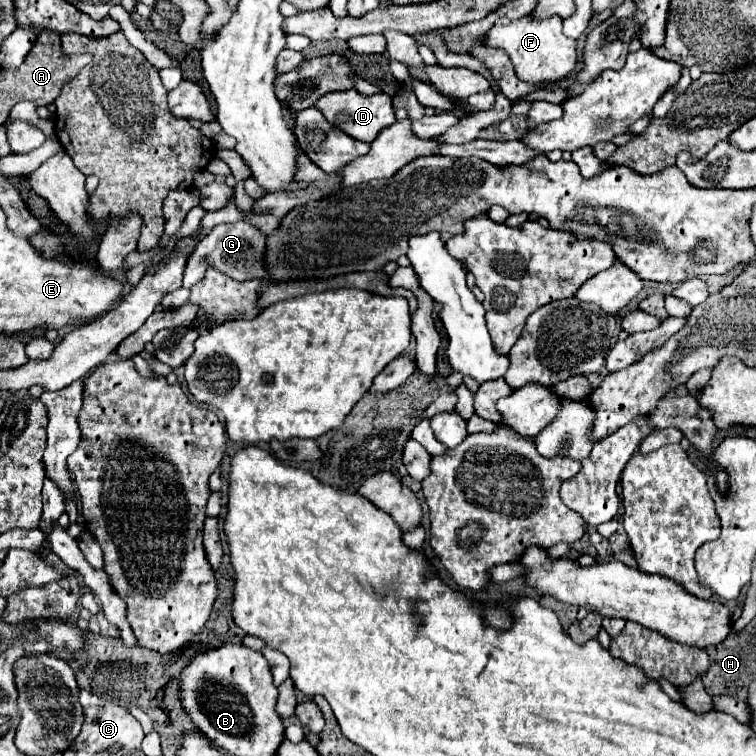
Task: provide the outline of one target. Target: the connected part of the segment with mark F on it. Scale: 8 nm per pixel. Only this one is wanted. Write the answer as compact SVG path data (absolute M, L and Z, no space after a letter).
M526 16L520 20L498 18L498 22L494 22L494 26L482 36L482 42L488 48L504 50L510 56L516 74L524 82L536 86L548 86L550 82L562 80L576 66L576 42L562 34L562 18L558 16L550 16L550 18Z

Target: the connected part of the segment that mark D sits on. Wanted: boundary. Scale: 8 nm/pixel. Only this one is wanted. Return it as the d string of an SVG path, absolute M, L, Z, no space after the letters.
M344 90L344 92L330 92L324 94L314 106L322 110L326 120L334 126L338 126L342 132L348 136L362 140L362 142L374 142L378 132L390 124L396 122L394 118L394 108L392 108L392 98L388 94L374 94L374 96L364 96L358 90Z

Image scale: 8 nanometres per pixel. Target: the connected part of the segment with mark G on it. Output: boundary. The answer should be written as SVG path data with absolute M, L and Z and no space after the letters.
M242 220L232 224L218 224L188 256L186 268L184 268L184 288L192 288L198 280L202 280L208 264L236 280L246 280L256 276L262 278L266 274L262 258L264 258L264 234L256 226Z

